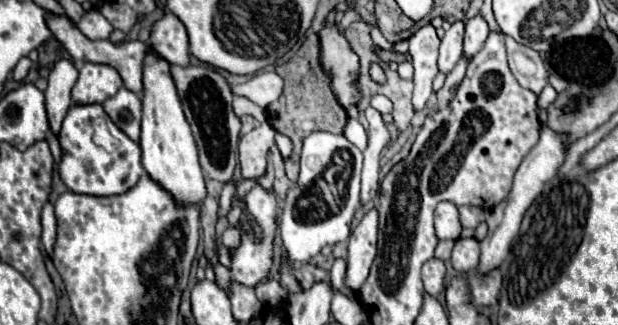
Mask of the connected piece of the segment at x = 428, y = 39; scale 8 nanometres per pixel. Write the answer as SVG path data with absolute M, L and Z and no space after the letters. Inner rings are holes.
M431 24L421 26L411 38L409 38L409 54L413 58L413 108L421 110L431 96L433 78L439 72L437 58L439 58L439 36Z

